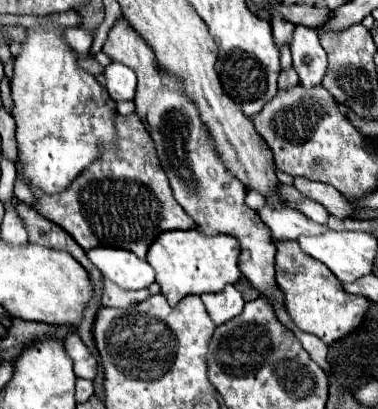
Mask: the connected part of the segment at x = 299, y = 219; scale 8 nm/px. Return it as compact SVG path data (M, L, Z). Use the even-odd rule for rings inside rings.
M264 205L258 215L270 227L274 239L298 239L300 235L322 235L330 231L326 225L312 223L312 219L290 207L272 209Z

